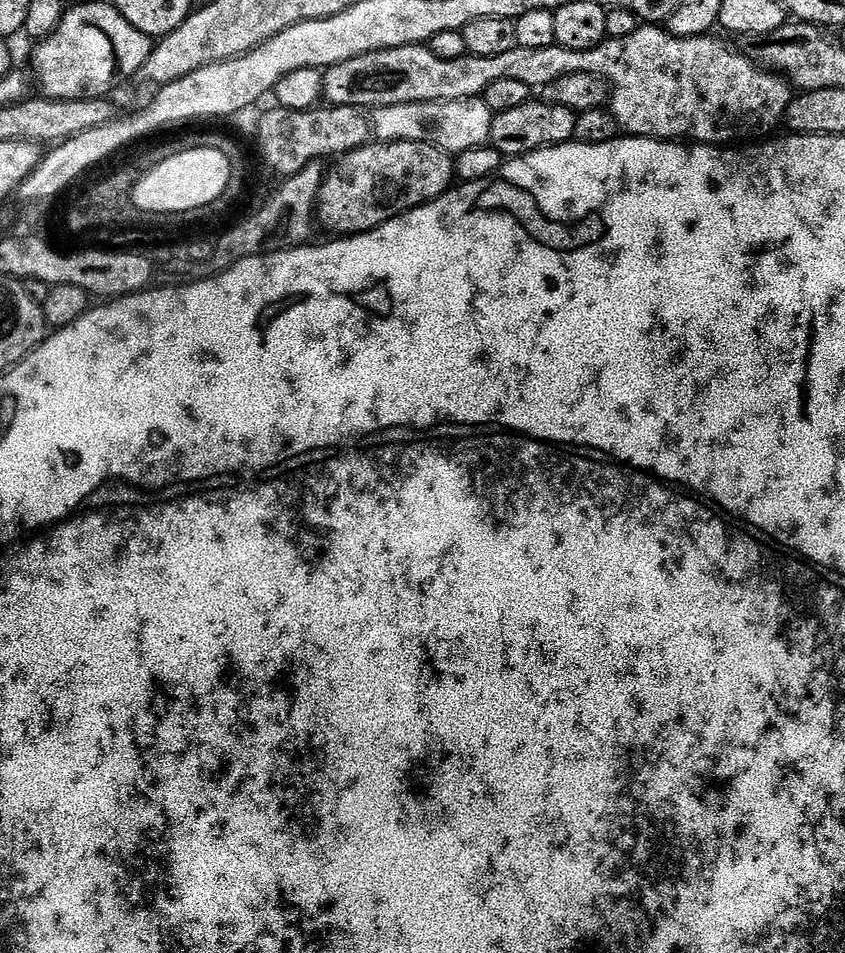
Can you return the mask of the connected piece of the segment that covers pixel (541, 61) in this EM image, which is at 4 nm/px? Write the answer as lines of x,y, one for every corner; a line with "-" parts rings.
637,26
634,34
630,34
621,40
607,39
599,48
591,48
588,52
575,52
566,50
559,46
543,48
542,50
526,50
525,48
515,48
506,54
498,54
494,58
482,58
481,56
463,56
453,60
443,60
434,55
427,46
419,44
407,44
401,48
387,48
378,50
370,54
362,54
358,58
350,58
346,62
336,64
333,68
324,72
324,90
323,99
332,106
350,106
351,108
363,108
365,110
375,110
394,106
395,104
413,104
414,102
430,102
431,100
470,100
483,97
484,91
490,86
490,82
498,82
498,78
514,78
517,82
526,82
530,90
543,90
550,82
562,78
566,74
575,72
593,72
608,81
610,85
610,111
612,111
621,129
630,136
649,136
652,140
667,140
669,142
695,142
698,144
710,144
713,146
728,146
733,142
756,142
761,138
768,138
773,135
772,132
777,127
781,127
784,115
788,109
788,104
793,98
789,85
783,79
773,73
764,71
763,68
756,67
747,56
739,51
731,52
724,44
712,40
711,35
707,36
673,36
660,26

